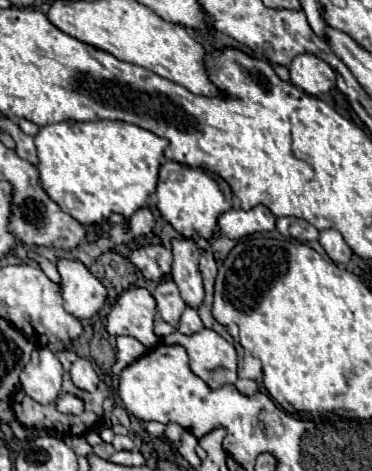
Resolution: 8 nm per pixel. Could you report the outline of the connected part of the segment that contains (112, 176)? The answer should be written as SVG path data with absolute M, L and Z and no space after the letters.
M62 121L54 125L46 125L34 137L38 149L38 171L40 183L46 193L60 205L64 213L74 217L80 223L100 223L108 219L112 213L120 213L126 219L146 205L148 197L156 191L158 171L162 165L162 157L166 151L168 141L130 123L124 121L92 121L92 123L78 123L78 121Z

